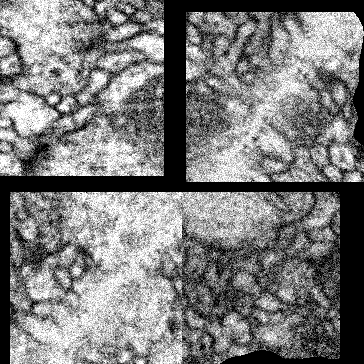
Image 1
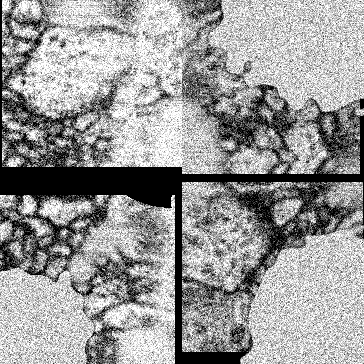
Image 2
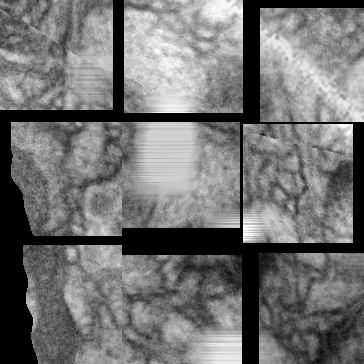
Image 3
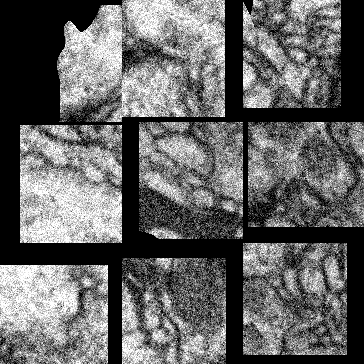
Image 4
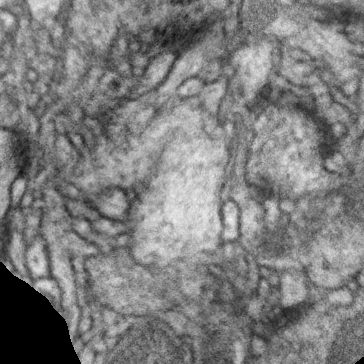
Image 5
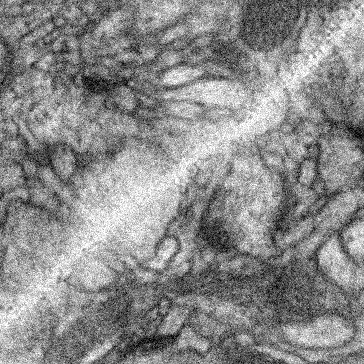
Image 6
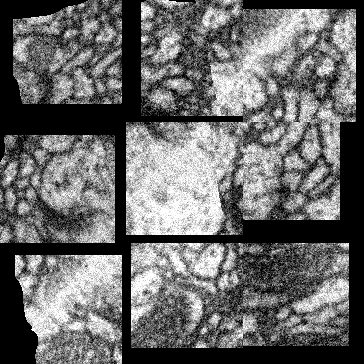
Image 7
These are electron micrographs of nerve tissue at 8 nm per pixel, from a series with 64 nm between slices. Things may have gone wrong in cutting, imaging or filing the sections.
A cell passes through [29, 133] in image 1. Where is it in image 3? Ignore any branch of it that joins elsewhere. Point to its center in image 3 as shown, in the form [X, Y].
[279, 229]

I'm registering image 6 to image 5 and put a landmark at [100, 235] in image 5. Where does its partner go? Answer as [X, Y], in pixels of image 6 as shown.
[38, 183]

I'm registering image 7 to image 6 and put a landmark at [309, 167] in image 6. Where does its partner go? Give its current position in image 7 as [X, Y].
[312, 137]

